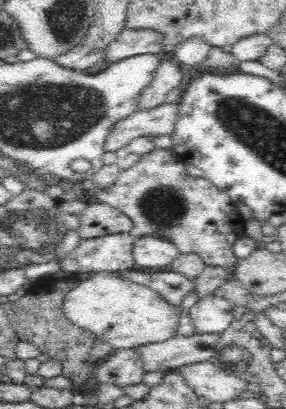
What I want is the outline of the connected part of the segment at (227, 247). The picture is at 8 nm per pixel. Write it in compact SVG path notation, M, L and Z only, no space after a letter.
M157 148L149 150L147 154L143 154L133 166L122 170L117 180L108 189L86 190L80 188L78 199L89 202L107 203L112 208L123 212L134 224L130 233L134 238L139 236L156 235L159 238L167 238L176 244L178 252L181 254L189 254L194 252L198 254L206 266L222 266L233 271L233 267L239 261L233 253L233 242L239 237L246 234L245 226L248 222L240 216L236 210L236 204L231 200L229 195L211 184L204 178L193 178L187 174L185 164L181 162L177 155L169 148Z

